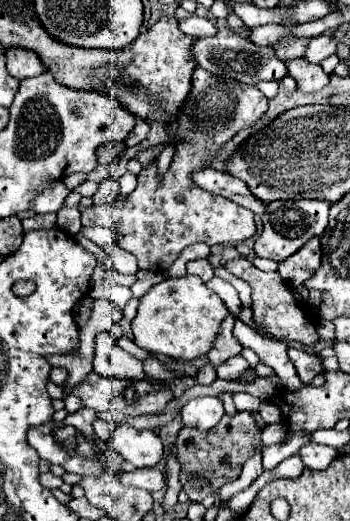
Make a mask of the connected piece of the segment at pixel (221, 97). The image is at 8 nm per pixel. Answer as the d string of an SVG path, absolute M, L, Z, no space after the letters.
M196 68L194 76L192 76L190 96L182 108L182 116L178 116L178 122L174 124L176 134L180 138L180 144L176 148L170 170L164 174L162 180L158 180L156 178L156 164L152 162L150 166L146 166L138 174L138 186L128 198L118 198L114 204L108 204L108 206L90 206L90 208L82 210L82 224L84 226L100 224L100 226L112 228L118 236L118 246L138 258L138 268L152 270L152 272L168 270L174 264L174 260L178 258L178 254L190 244L196 244L196 242L204 242L208 246L212 246L212 244L238 244L242 240L252 238L256 232L254 212L234 204L232 200L226 200L222 196L214 196L206 190L200 190L192 182L190 174L194 170L198 170L198 166L200 168L208 166L208 162L214 158L214 150L220 144L224 144L226 140L230 140L236 130L248 128L250 124L254 124L266 112L266 108L268 108L268 98L256 86L238 84L232 78L214 76L214 74L206 72L204 68Z

